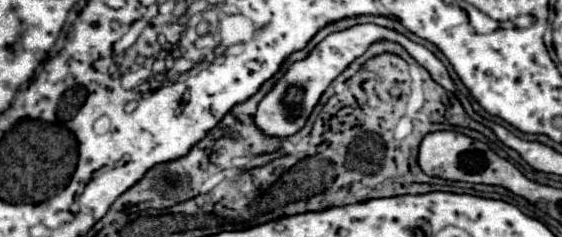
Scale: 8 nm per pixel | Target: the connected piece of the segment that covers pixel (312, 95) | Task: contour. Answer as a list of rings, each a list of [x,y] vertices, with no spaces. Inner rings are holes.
[[[354,25],[354,27],[346,29],[346,31],[328,35],[320,45],[316,45],[316,49],[314,49],[306,59],[296,61],[294,65],[290,65],[288,71],[286,71],[286,75],[284,75],[284,77],[274,85],[274,89],[260,101],[258,111],[256,111],[256,115],[254,115],[254,125],[256,125],[264,135],[268,135],[268,137],[290,137],[290,135],[298,133],[298,131],[306,125],[312,109],[316,107],[316,103],[318,103],[320,95],[326,91],[326,87],[328,87],[356,57],[364,55],[366,49],[368,49],[372,43],[376,43],[376,41],[396,41],[396,43],[400,43],[400,45],[410,53],[410,57],[416,59],[416,61],[432,75],[432,79],[434,79],[438,85],[442,85],[444,89],[452,91],[452,79],[450,79],[446,67],[442,65],[442,61],[440,61],[432,51],[428,51],[426,47],[422,47],[422,45],[410,41],[408,37],[404,37],[404,35],[396,33],[396,31],[390,31],[390,29],[384,29],[384,27],[378,27],[378,25]]]

